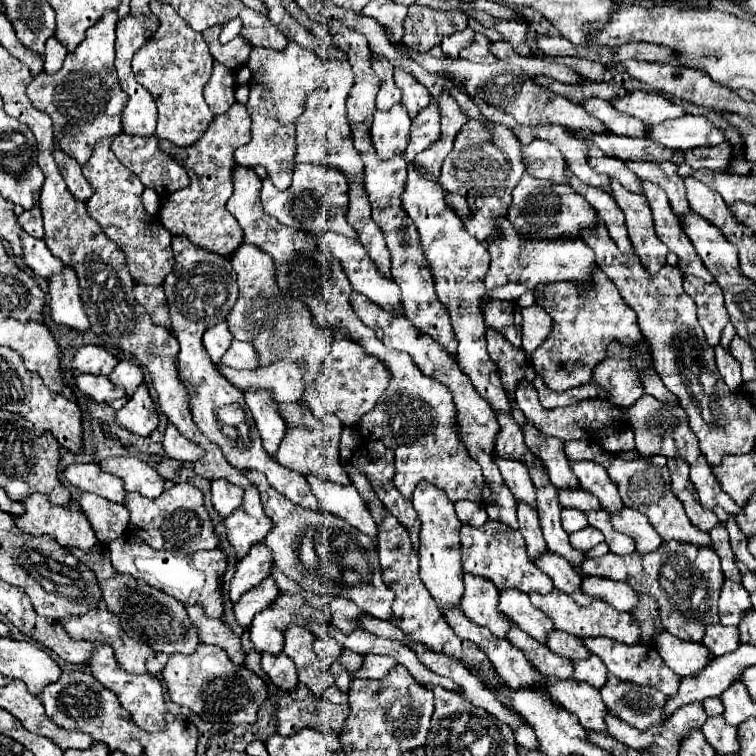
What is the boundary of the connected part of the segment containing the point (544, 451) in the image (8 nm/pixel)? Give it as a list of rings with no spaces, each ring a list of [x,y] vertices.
[[[526,420],[522,430],[524,430],[526,446],[544,462],[550,482],[556,488],[568,488],[568,486],[576,488],[578,478],[570,470],[568,458],[564,454],[564,442],[558,438],[546,438],[542,436],[542,432],[534,432],[534,426],[530,424],[530,420]]]

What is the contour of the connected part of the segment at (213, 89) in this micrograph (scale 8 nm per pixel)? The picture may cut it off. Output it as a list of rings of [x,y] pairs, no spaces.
[[[214,62],[212,78],[204,88],[204,98],[212,114],[224,114],[236,102],[236,86],[236,72],[224,64]]]

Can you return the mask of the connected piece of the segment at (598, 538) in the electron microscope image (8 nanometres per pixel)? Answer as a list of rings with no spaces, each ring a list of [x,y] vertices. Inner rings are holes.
[[[586,526],[586,528],[570,534],[570,542],[574,544],[574,548],[580,548],[580,550],[586,552],[586,550],[590,550],[592,546],[596,546],[596,544],[600,544],[604,540],[602,540],[602,532],[598,532],[596,528]]]

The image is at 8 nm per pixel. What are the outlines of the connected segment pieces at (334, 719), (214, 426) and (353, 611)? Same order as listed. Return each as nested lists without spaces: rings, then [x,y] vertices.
[[[298,684],[296,690],[292,692],[280,692],[280,702],[274,712],[274,722],[276,722],[276,732],[280,736],[294,736],[302,728],[320,728],[326,730],[328,726],[338,734],[342,730],[342,724],[348,716],[348,704],[332,704],[324,696],[314,696],[306,686]]]
[[[184,236],[172,238],[172,250],[176,264],[172,272],[164,280],[164,294],[170,308],[172,318],[172,336],[180,342],[180,356],[178,356],[178,374],[188,390],[190,396],[190,412],[204,436],[220,446],[226,460],[236,468],[252,468],[258,472],[264,472],[270,486],[286,496],[290,502],[320,512],[318,502],[314,500],[314,492],[310,492],[308,482],[302,474],[292,472],[284,466],[280,466],[276,460],[270,460],[268,452],[262,448],[262,440],[258,436],[258,428],[254,424],[254,418],[250,416],[250,410],[246,408],[244,394],[234,388],[212,364],[210,356],[206,354],[202,346],[202,336],[206,328],[224,322],[230,314],[232,306],[238,300],[238,286],[236,286],[236,272],[228,258],[194,246]]]
[[[338,596],[332,604],[330,604],[330,610],[332,610],[332,622],[336,628],[340,628],[342,632],[352,632],[354,628],[358,628],[356,624],[356,618],[362,614],[362,608],[358,608],[354,602]]]

